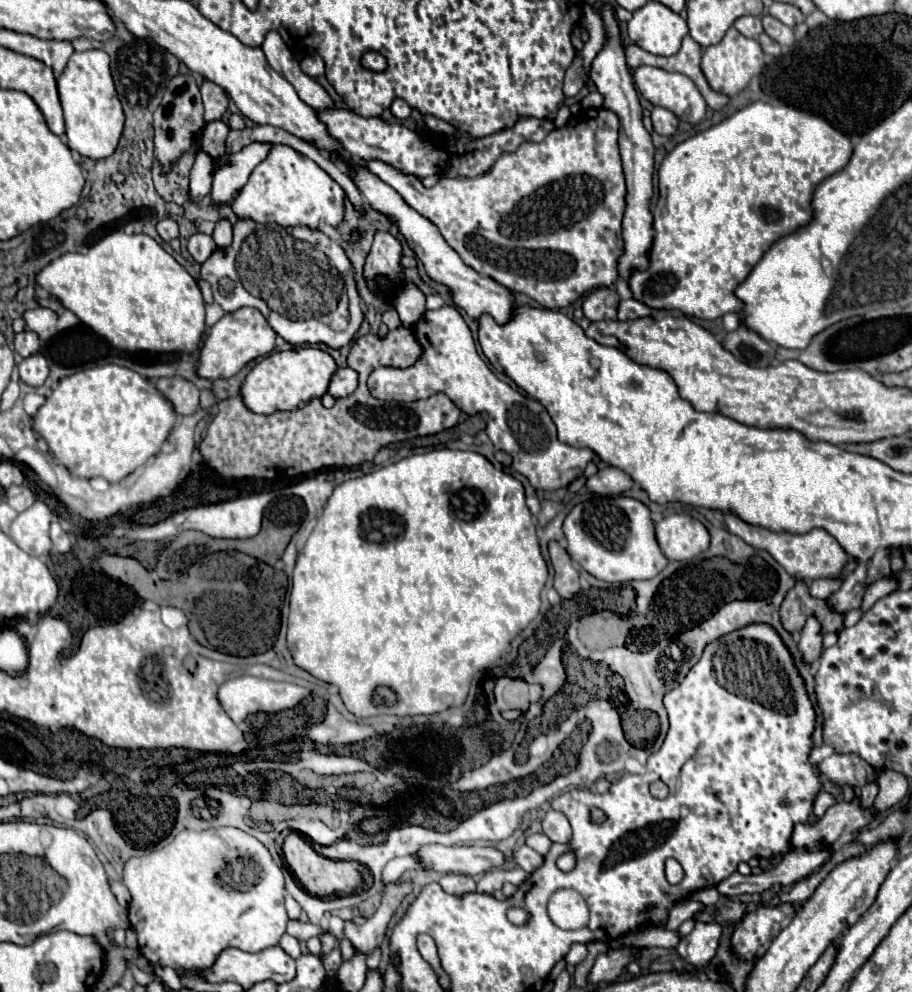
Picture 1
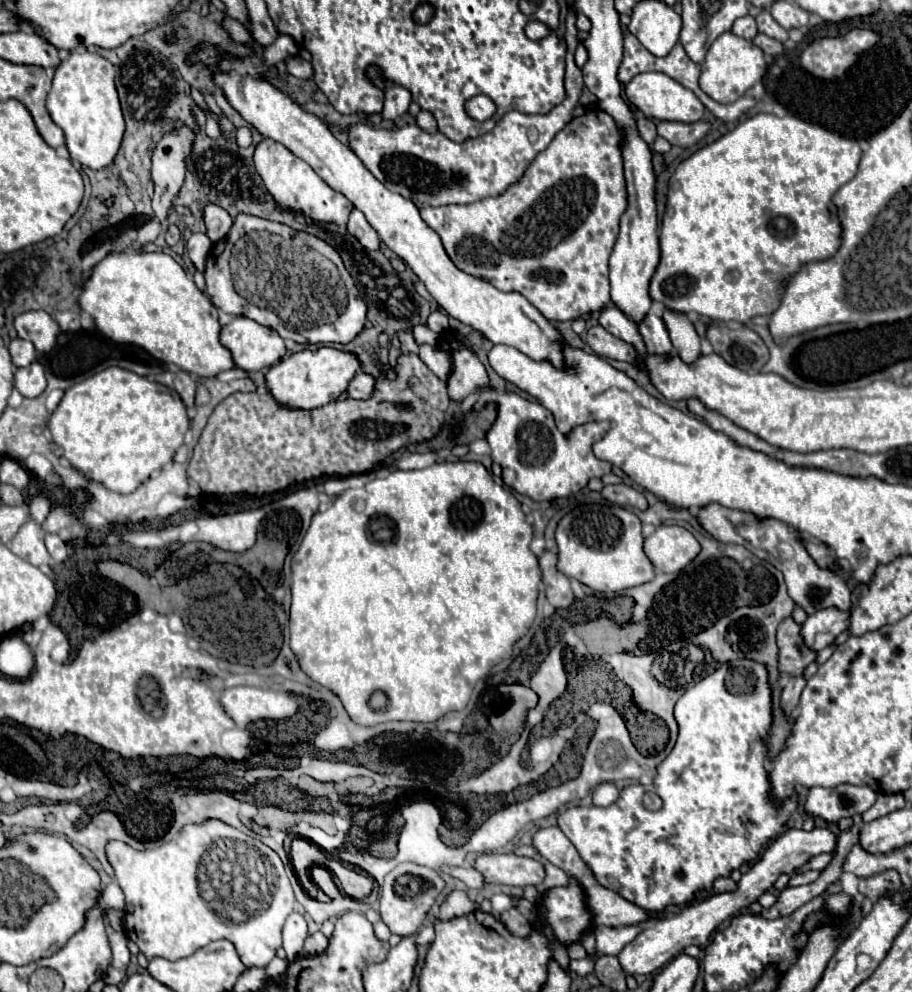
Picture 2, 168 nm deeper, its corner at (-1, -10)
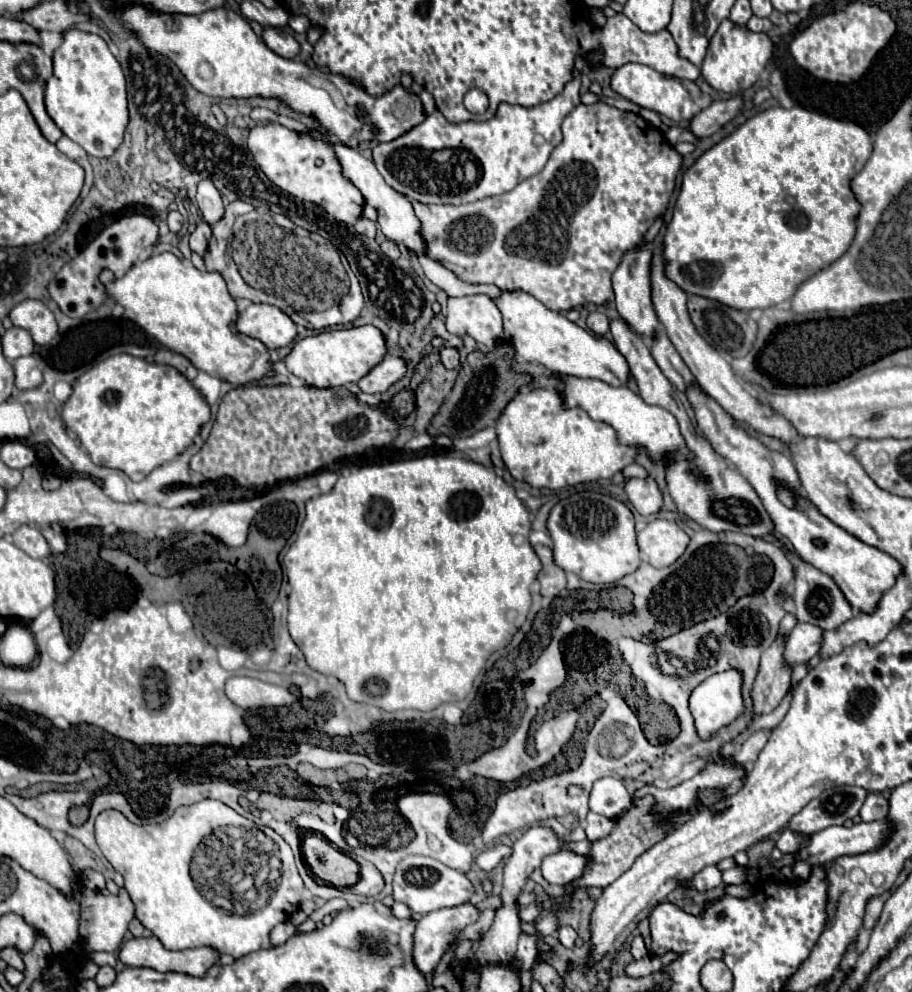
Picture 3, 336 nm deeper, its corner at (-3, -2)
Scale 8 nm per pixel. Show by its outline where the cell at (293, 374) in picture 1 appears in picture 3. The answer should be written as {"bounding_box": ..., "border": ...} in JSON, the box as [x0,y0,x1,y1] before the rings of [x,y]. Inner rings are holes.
{"bounding_box":[285,325,387,387],"border":[[[361,325],[361,327],[349,327],[349,329],[329,329],[329,331],[305,337],[293,345],[285,361],[287,361],[287,369],[293,371],[297,377],[303,377],[309,385],[337,387],[349,381],[357,383],[375,365],[379,365],[385,355],[387,355],[385,335],[373,325]]]}

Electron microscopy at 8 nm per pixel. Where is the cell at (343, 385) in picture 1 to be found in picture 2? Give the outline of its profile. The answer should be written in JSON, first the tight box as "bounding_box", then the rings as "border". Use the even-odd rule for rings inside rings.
{"bounding_box":[347,373,373,399],"border":[[[357,373],[349,387],[347,387],[347,395],[351,399],[367,399],[373,393],[373,375],[365,375],[365,373]]]}

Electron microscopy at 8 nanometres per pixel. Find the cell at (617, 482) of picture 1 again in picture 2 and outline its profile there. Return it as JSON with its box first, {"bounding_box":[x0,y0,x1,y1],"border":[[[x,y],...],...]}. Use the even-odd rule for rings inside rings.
{"bounding_box":[601,483,647,509],"border":[[[619,483],[619,485],[605,485],[601,495],[615,503],[615,505],[621,505],[621,507],[637,507],[637,509],[647,509],[647,499],[643,497],[641,491],[637,491],[635,487],[631,485],[625,485],[625,483]]]}

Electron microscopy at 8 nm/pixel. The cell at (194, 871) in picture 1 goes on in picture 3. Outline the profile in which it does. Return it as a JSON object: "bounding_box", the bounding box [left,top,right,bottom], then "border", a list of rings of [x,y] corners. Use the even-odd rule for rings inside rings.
{"bounding_box":[95,799,315,957],"border":[[[203,799],[189,807],[177,807],[175,813],[163,823],[147,827],[143,827],[141,823],[143,819],[139,819],[136,814],[135,819],[127,819],[121,811],[107,809],[95,819],[95,839],[105,859],[113,865],[115,871],[125,877],[125,889],[135,903],[137,919],[155,937],[159,937],[159,941],[167,949],[211,947],[231,957],[243,957],[251,951],[267,949],[271,947],[269,931],[277,923],[287,921],[295,911],[302,911],[301,899],[315,897],[303,885],[297,865],[295,867],[293,851],[285,843],[285,839],[281,839],[269,827],[257,827],[253,821],[235,813],[221,801]],[[215,891],[219,891],[219,907],[211,907],[211,903],[207,903],[209,899],[213,899]]]}

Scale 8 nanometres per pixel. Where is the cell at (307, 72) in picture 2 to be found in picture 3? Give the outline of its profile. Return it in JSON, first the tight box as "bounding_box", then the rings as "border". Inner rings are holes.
{"bounding_box":[261,27,299,59],"border":[[[263,27],[261,39],[271,51],[275,51],[277,55],[281,55],[285,59],[293,59],[299,53],[299,43],[293,39],[293,35],[283,33],[275,27]]]}

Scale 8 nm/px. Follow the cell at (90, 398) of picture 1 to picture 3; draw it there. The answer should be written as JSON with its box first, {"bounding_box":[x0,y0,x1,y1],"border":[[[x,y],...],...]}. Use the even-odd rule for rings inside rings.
{"bounding_box":[61,353,211,481],"border":[[[119,353],[97,363],[73,383],[73,393],[67,403],[63,403],[61,417],[67,429],[77,433],[77,439],[97,465],[121,469],[133,481],[141,481],[155,467],[171,461],[185,447],[189,447],[201,427],[209,421],[211,411],[199,389],[175,367],[149,363],[145,359]]]}

